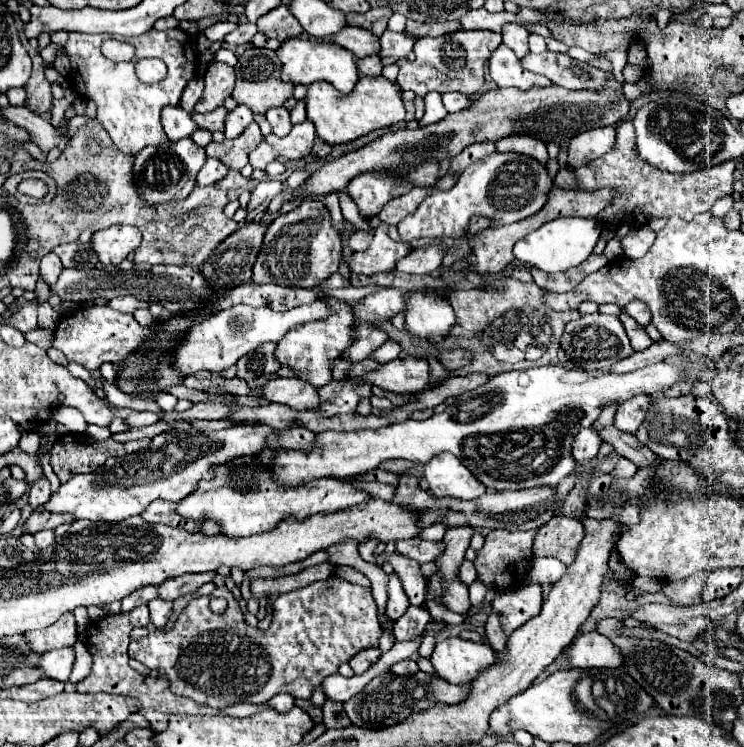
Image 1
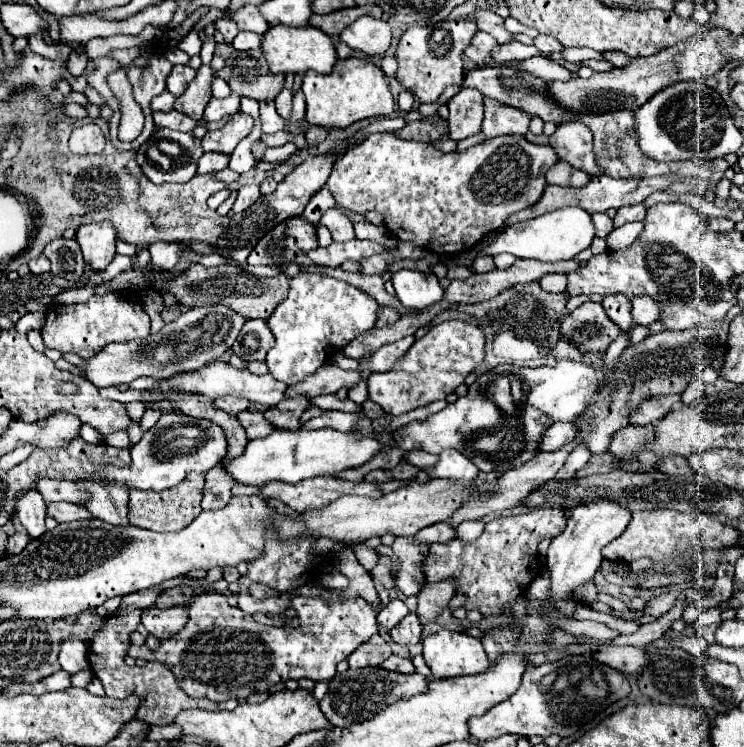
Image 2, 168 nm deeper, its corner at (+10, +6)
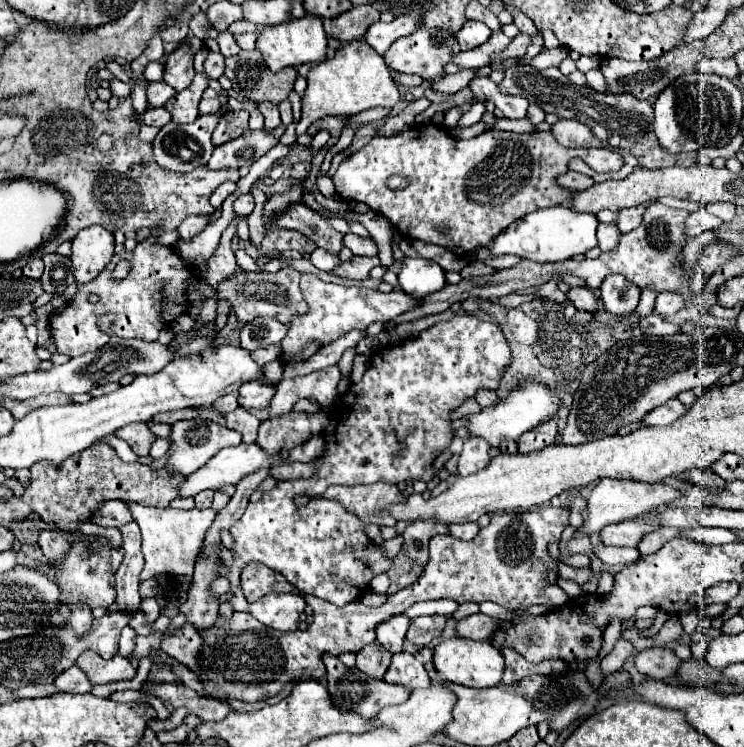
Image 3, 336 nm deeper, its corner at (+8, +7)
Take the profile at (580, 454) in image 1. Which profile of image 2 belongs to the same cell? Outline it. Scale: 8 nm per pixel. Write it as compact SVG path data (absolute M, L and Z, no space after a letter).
M552 424L552 428L548 428L548 432L544 434L544 444L540 446L540 450L544 452L556 452L560 450L564 444L574 442L578 434L578 428L574 424Z

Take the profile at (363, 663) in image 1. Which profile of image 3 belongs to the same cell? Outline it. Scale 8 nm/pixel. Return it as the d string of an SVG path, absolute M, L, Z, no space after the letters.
M372 643L356 653L356 667L372 679L384 679L390 659L392 659L392 655L388 651L382 651L382 647L378 647L378 643Z

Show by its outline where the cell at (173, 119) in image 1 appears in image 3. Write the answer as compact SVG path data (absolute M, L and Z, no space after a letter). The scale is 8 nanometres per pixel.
M150 81L146 83L146 95L148 95L148 105L150 107L164 107L164 103L174 95L176 91L166 85L164 81Z

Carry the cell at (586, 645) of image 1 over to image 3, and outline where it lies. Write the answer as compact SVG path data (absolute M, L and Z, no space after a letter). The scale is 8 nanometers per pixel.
M654 647L644 649L636 657L636 667L642 675L652 679L670 679L678 673L682 659L674 655L670 647Z

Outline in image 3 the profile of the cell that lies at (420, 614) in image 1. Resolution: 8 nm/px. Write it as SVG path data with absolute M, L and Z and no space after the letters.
M428 615L428 617L416 617L412 619L410 623L410 629L406 633L406 639L410 639L414 645L418 647L424 647L424 645L430 645L432 639L440 637L442 635L442 629L446 625L446 619L444 615Z

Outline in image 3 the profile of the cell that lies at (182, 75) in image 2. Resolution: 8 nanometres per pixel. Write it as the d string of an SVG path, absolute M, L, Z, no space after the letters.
M186 37L184 41L188 41L188 47L180 43L178 49L166 55L164 63L164 81L176 91L182 91L188 83L192 83L194 55L204 47L204 43L198 37Z

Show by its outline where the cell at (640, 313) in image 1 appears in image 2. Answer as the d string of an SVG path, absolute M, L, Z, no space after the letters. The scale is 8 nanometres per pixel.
M634 296L630 298L632 302L632 318L634 324L648 326L660 318L660 308L656 302L652 302L648 296Z

